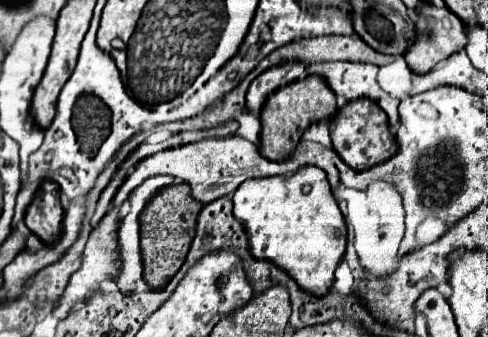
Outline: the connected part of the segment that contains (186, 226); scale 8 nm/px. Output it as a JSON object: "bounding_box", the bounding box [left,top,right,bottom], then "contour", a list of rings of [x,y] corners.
{"bounding_box":[141,184,203,288],"contour":[[[171,184],[161,188],[143,208],[141,212],[141,258],[143,258],[143,274],[151,288],[163,288],[171,276],[181,268],[189,244],[195,236],[197,214],[203,208],[193,196],[187,184]]]}

